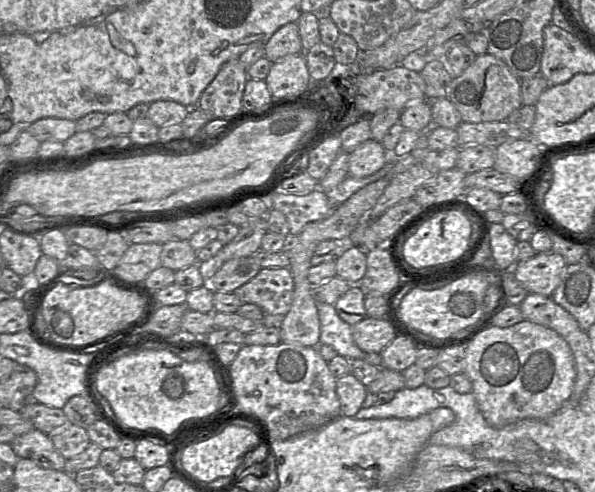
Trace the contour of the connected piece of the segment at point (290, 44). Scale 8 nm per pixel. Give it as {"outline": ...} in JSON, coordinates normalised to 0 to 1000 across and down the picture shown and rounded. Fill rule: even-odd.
{"outline":[[[499,45],[471,55],[445,87],[445,116],[461,128],[487,110],[508,106],[506,77]]]}

